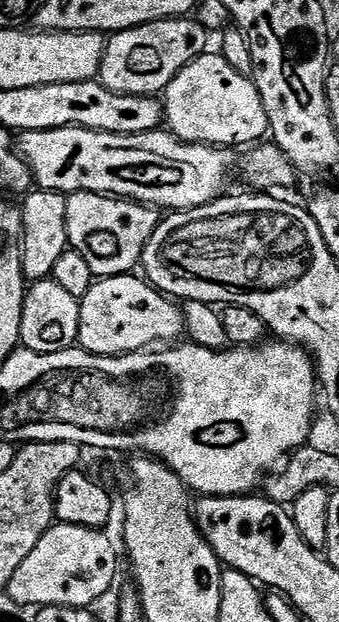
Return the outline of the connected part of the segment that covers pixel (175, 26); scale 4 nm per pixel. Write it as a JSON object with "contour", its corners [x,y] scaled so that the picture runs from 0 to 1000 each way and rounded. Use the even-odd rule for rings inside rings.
{"contour":[[[569,29],[466,32],[342,51],[304,79],[289,133],[357,151],[457,154],[493,143],[543,106],[614,82],[611,64],[614,51]]]}

